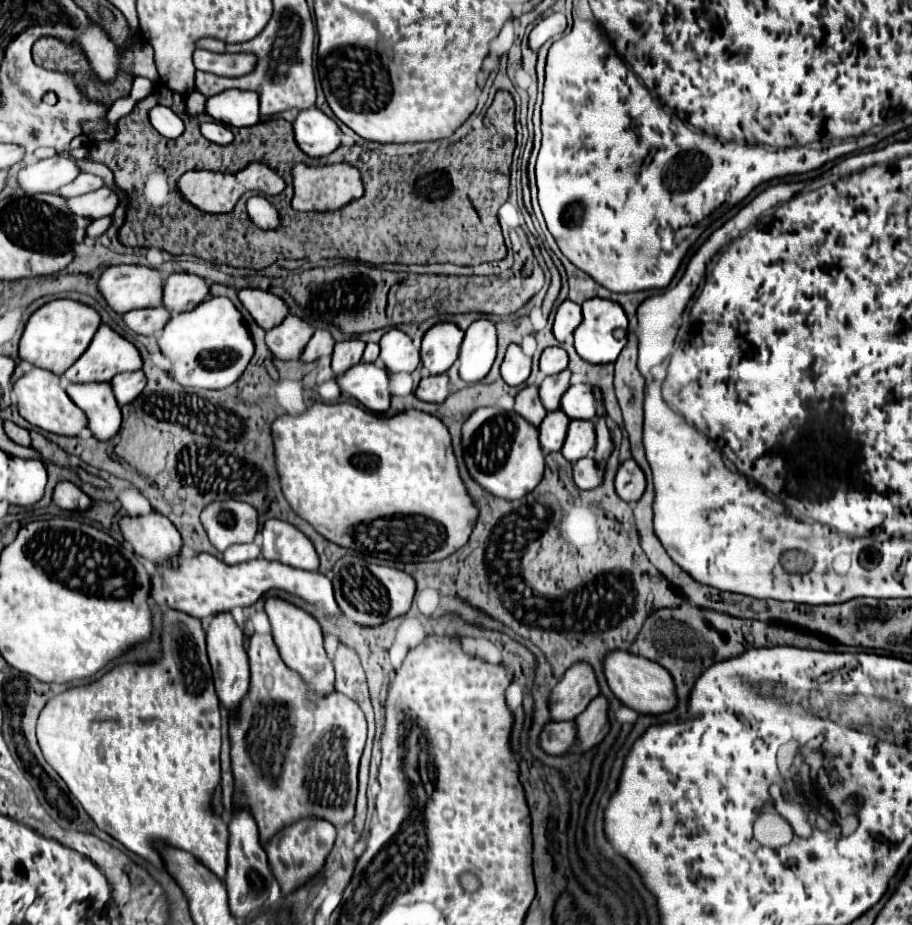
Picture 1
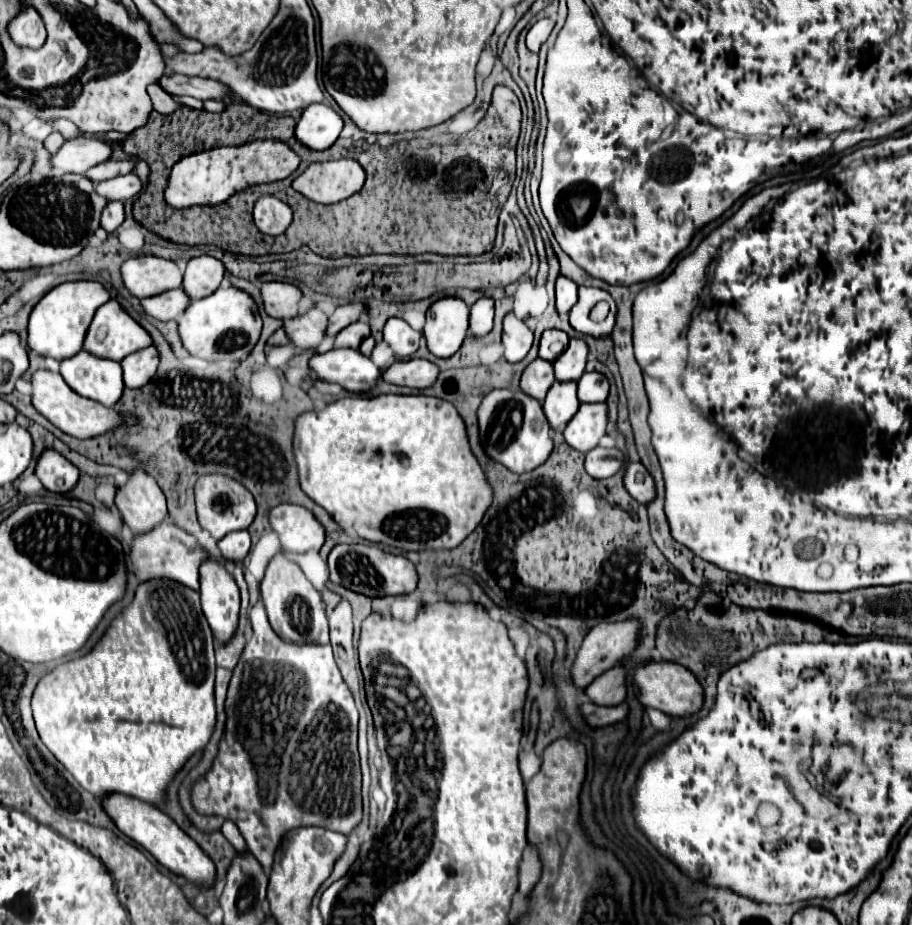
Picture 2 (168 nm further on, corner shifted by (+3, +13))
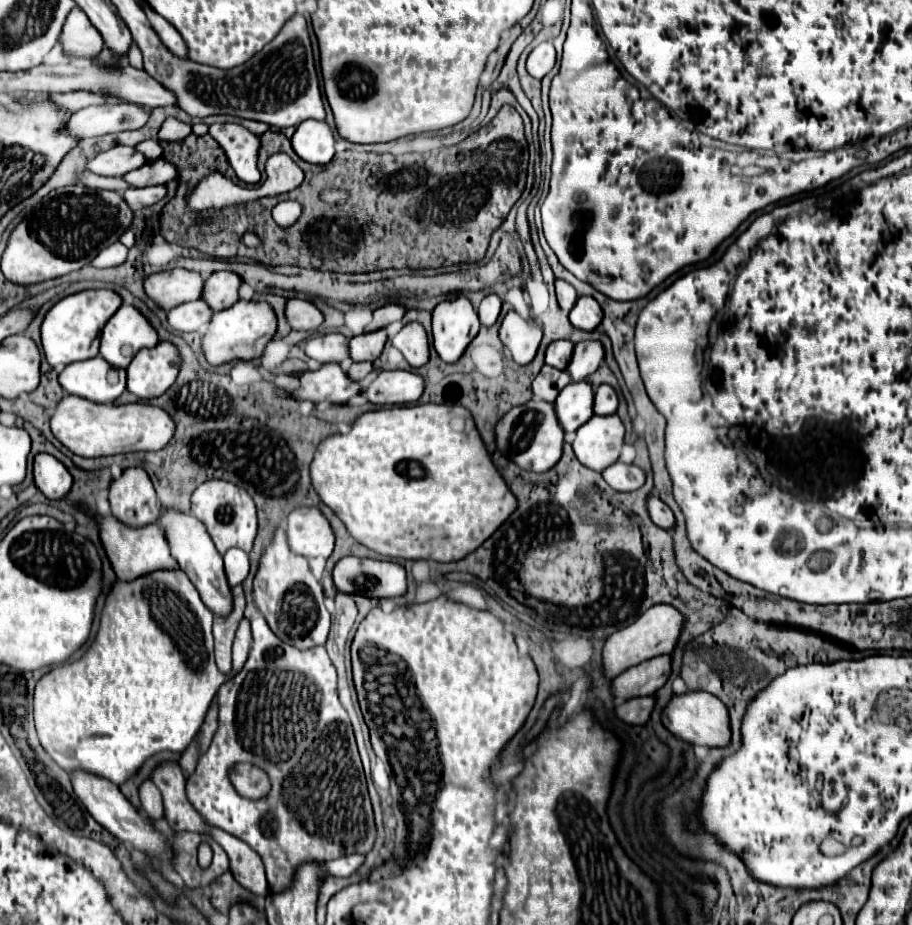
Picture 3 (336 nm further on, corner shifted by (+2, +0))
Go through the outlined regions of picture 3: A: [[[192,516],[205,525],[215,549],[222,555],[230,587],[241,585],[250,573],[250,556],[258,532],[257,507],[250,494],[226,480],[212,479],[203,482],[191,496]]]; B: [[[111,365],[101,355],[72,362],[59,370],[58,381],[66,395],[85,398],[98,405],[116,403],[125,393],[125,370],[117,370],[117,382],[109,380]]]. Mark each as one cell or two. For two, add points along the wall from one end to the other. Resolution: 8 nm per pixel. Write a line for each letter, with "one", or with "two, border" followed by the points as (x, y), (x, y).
A: two, border (248, 553), (240, 547), (233, 546), (222, 555)
B: one

